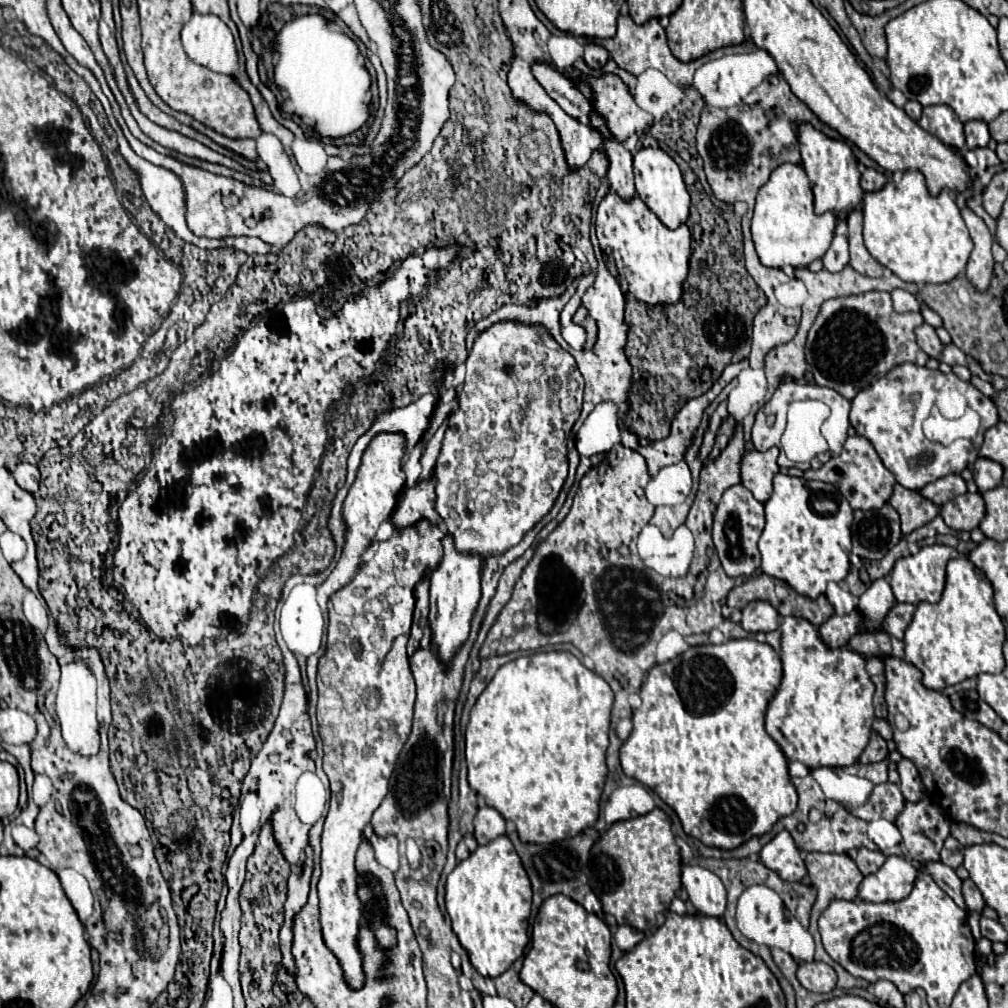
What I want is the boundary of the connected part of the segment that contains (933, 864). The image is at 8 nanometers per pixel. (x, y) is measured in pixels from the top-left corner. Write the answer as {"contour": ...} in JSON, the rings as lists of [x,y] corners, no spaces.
{"contour":[[[928,861],[928,863],[924,863],[922,871],[926,871],[936,881],[936,885],[954,899],[954,903],[958,907],[966,907],[964,901],[962,901],[962,891],[960,891],[962,881],[960,881],[960,877],[956,875],[956,871],[952,867],[944,865],[942,861]]]}

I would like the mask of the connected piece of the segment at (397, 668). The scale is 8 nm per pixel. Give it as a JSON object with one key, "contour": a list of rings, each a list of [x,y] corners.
{"contour":[[[420,521],[408,529],[394,529],[388,541],[378,545],[376,555],[366,561],[356,577],[328,601],[330,625],[326,653],[318,661],[318,733],[324,743],[324,773],[330,779],[330,809],[322,831],[322,855],[320,867],[322,875],[318,879],[318,901],[320,901],[320,927],[326,947],[336,955],[344,981],[350,989],[364,987],[362,953],[358,949],[358,929],[362,917],[362,903],[358,899],[358,873],[354,867],[354,857],[358,845],[364,839],[364,829],[370,825],[372,813],[378,809],[388,793],[388,781],[394,771],[396,759],[410,735],[412,709],[416,699],[414,677],[408,665],[406,643],[412,625],[414,611],[414,585],[424,573],[432,573],[442,557],[440,539],[444,531],[432,527],[428,521]]]}

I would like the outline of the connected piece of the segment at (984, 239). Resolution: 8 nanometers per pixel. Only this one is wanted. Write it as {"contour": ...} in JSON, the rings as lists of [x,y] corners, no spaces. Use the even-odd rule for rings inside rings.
{"contour":[[[964,207],[960,213],[962,213],[962,219],[966,221],[966,225],[970,229],[970,237],[974,241],[974,249],[972,249],[972,255],[966,265],[966,277],[970,279],[970,283],[976,289],[984,291],[990,285],[990,277],[992,277],[992,269],[994,269],[992,233],[988,231],[986,223],[970,207]]]}

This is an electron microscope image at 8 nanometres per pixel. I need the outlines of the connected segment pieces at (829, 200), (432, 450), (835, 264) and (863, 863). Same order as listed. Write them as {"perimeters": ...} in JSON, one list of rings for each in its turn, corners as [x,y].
{"perimeters":[[[[800,123],[796,129],[796,137],[802,155],[802,167],[812,183],[816,215],[822,215],[824,211],[834,211],[836,215],[848,215],[850,209],[862,205],[864,191],[860,187],[860,171],[850,145],[844,141],[830,139],[822,131],[814,129],[810,123]]],[[[444,421],[444,425],[438,429],[438,433],[428,441],[428,445],[426,445],[426,449],[424,449],[424,453],[422,453],[422,459],[420,459],[420,463],[422,463],[422,475],[420,475],[420,479],[422,477],[430,477],[430,471],[434,469],[434,465],[436,465],[436,459],[438,459],[438,453],[440,453],[440,449],[442,449],[442,433],[444,433],[444,429],[446,429],[446,421]]],[[[836,235],[830,249],[826,251],[826,255],[822,257],[822,263],[828,271],[836,273],[842,271],[848,265],[848,237],[846,235]]],[[[860,847],[854,861],[856,861],[858,869],[860,869],[864,875],[870,875],[870,873],[876,873],[876,871],[882,867],[882,863],[886,861],[886,857],[884,857],[880,851],[870,851],[870,849],[866,849],[866,847]]]]}

